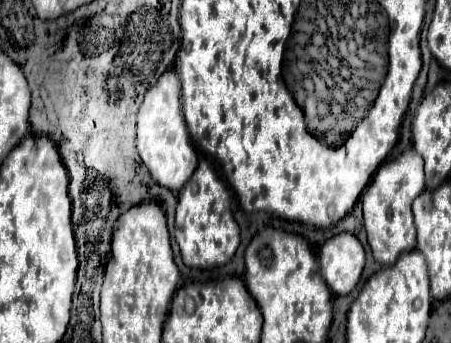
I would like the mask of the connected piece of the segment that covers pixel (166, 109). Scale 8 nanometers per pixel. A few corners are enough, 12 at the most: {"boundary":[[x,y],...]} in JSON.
{"boundary":[[167,70],[137,114],[137,150],[153,180],[179,192],[197,166]]}

